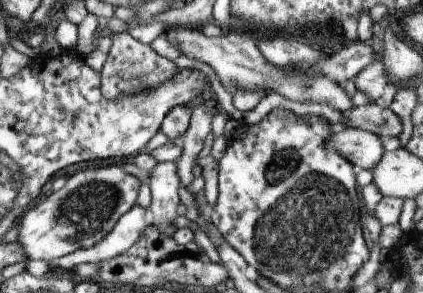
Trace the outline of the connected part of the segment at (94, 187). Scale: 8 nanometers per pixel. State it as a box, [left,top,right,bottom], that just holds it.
[17,166,139,263]

